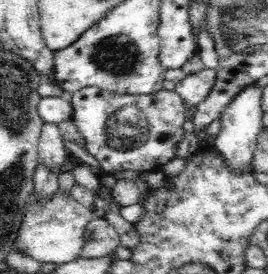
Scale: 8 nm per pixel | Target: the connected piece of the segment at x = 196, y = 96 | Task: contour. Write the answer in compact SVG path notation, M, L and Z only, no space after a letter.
M205 68L197 73L188 74L175 83L175 91L180 94L186 106L202 103L210 93L216 79L216 70Z

